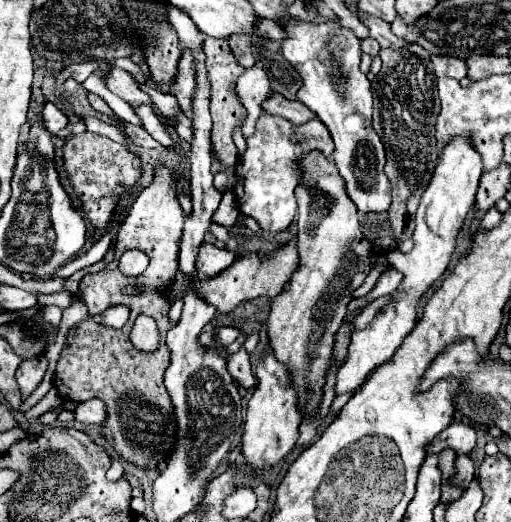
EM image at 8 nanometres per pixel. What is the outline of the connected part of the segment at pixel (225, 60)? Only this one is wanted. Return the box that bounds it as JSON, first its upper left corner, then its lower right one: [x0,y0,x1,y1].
[202,36,246,168]

